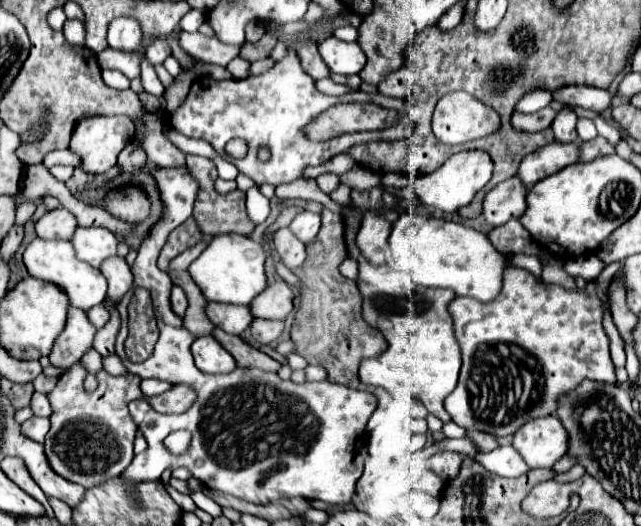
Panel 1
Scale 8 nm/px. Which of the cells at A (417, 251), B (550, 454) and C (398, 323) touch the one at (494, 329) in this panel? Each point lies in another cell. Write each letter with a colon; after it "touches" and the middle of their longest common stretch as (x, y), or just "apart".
A: touches (493, 298)
B: touches (531, 420)
C: touches (460, 357)

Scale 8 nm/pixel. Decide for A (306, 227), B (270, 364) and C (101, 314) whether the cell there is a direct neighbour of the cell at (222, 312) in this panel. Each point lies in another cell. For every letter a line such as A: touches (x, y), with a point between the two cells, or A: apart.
A: apart
B: touches (226, 331)
C: apart

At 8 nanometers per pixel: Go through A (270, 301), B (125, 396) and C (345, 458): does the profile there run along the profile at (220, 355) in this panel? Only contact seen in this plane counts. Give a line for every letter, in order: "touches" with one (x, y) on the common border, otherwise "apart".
A: apart
B: apart
C: touches (204, 371)

